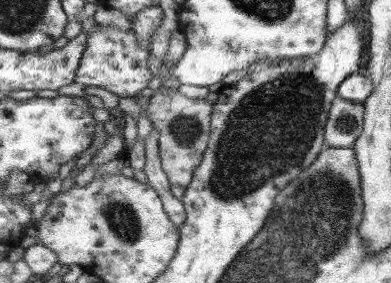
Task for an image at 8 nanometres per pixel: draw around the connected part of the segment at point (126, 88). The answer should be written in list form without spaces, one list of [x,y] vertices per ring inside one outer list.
[[[96,26],[78,67],[76,83],[85,87],[98,87],[110,91],[121,98],[135,98],[138,92],[146,90],[152,80],[152,70],[148,66],[151,52],[140,46],[134,30],[120,30],[116,26]]]

